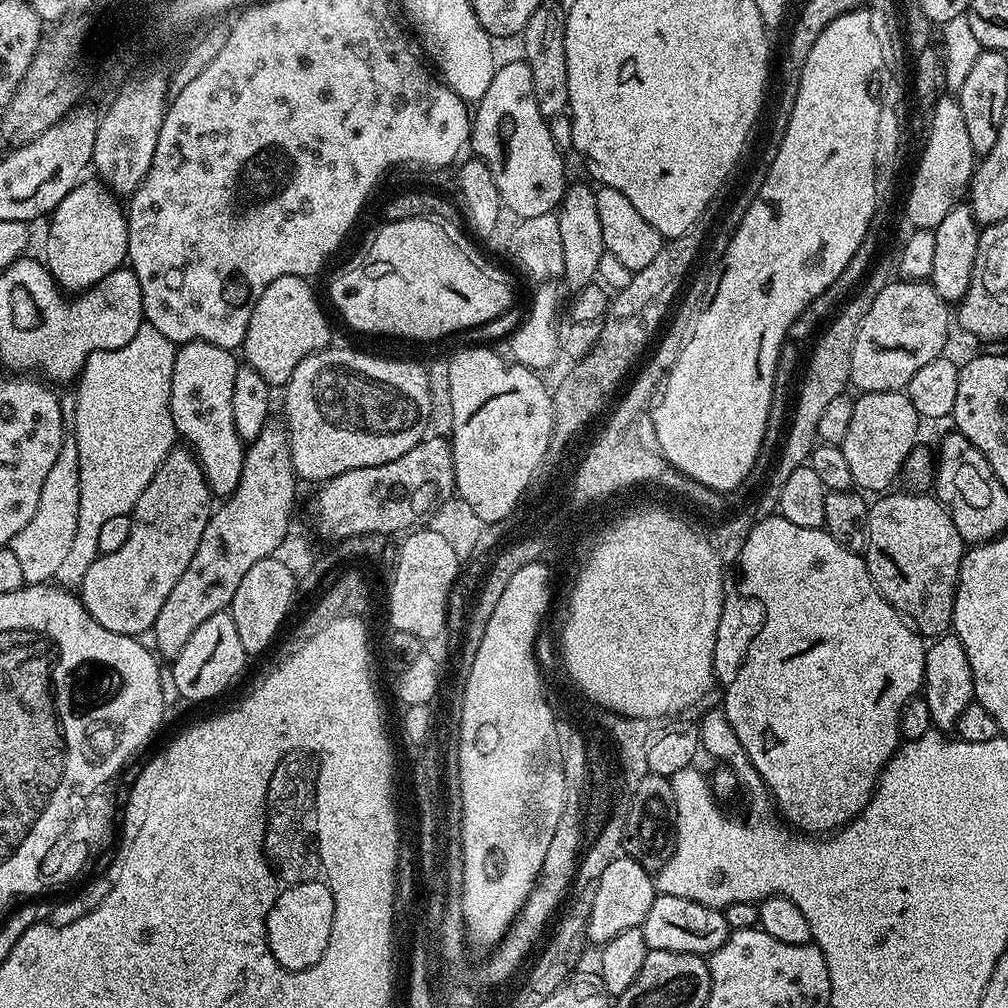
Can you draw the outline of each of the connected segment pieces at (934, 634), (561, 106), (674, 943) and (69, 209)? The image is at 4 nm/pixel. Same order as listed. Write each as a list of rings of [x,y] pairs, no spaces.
[[[920,490],[896,491],[881,495],[877,499],[880,501],[869,507],[868,545],[864,547],[862,555],[868,563],[870,578],[876,584],[876,589],[896,607],[897,612],[910,621],[919,635],[925,638],[939,638],[952,626],[956,583],[960,577],[960,563],[966,545],[958,534],[958,529],[954,527],[950,514],[935,495],[925,494]]]
[[[542,2],[526,22],[523,30],[525,56],[530,82],[534,86],[534,102],[545,118],[568,112],[568,71],[566,70],[566,15],[563,7]]]
[[[657,895],[642,925],[649,950],[674,950],[682,954],[694,954],[705,958],[717,952],[728,940],[730,931],[723,911],[690,898]]]
[[[99,179],[87,180],[66,194],[47,221],[48,237],[44,240],[42,260],[68,294],[87,291],[128,259],[128,217],[121,201]]]

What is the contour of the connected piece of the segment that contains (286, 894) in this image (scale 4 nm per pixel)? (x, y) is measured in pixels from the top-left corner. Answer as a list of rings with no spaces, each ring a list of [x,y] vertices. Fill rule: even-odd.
[[[312,880],[288,887],[285,885],[267,915],[268,945],[278,964],[291,972],[304,972],[317,965],[329,946],[337,913],[334,892],[325,881]]]

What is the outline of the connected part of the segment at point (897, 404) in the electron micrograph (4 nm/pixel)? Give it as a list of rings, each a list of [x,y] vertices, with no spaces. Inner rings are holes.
[[[904,390],[865,392],[857,395],[852,405],[854,414],[850,414],[850,427],[846,430],[846,438],[839,444],[842,454],[846,454],[852,483],[865,493],[887,493],[895,485],[892,483],[901,479],[906,458],[918,446],[916,435],[922,427],[921,418]]]

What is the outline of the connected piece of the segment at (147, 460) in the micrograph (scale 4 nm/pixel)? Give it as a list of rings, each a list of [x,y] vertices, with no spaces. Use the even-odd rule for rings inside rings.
[[[144,322],[126,346],[119,346],[118,350],[91,352],[86,358],[74,389],[78,442],[78,530],[54,577],[57,585],[79,585],[81,576],[90,570],[90,562],[100,555],[98,534],[102,525],[110,518],[131,514],[138,498],[142,498],[142,490],[150,486],[150,478],[158,474],[158,466],[162,466],[164,459],[177,447],[178,437],[170,410],[170,378],[174,374],[176,349],[177,345],[172,344],[166,334],[158,334],[152,324]]]

